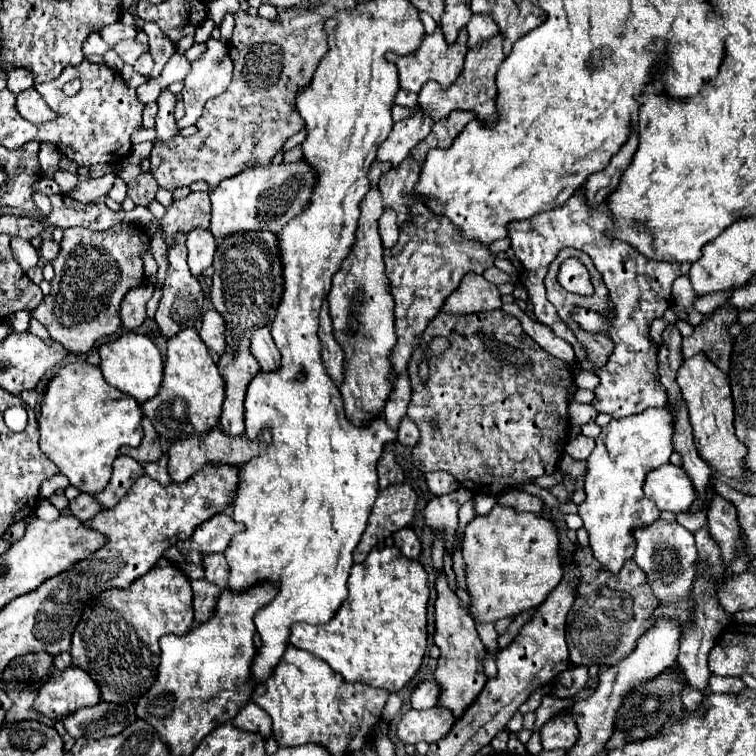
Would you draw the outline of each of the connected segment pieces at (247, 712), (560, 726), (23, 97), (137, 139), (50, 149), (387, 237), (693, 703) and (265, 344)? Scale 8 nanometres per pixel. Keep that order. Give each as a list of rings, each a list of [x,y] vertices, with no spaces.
[[[249,702],[243,710],[239,710],[239,714],[233,720],[233,726],[269,736],[271,734],[271,716],[265,710],[261,710],[257,704]]]
[[[559,716],[541,728],[543,750],[569,750],[577,742],[577,736],[579,730],[571,716]]]
[[[29,88],[17,96],[17,112],[33,124],[41,124],[55,118],[55,112],[47,106],[47,102],[35,88]]]
[[[143,126],[136,130],[131,137],[132,144],[138,144],[145,141],[150,141],[155,144],[156,132],[155,129],[146,129]]]
[[[41,142],[41,150],[39,150],[39,158],[41,158],[41,170],[47,178],[53,178],[53,174],[59,170],[59,160],[61,154],[59,150],[55,150],[55,146]]]
[[[385,210],[383,218],[379,220],[379,234],[383,240],[383,248],[393,248],[399,238],[399,226],[397,226],[397,214],[395,210]]]
[[[687,685],[682,691],[681,701],[688,712],[693,712],[693,710],[699,710],[703,697],[701,692],[693,690]]]
[[[263,326],[259,330],[255,330],[253,338],[251,338],[251,354],[257,358],[259,366],[267,372],[277,370],[279,368],[279,360],[281,360],[281,352],[277,350],[273,338],[271,338],[271,330],[269,326]]]

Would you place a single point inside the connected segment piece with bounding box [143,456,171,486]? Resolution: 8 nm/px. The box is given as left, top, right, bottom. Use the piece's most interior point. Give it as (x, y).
(158, 470)

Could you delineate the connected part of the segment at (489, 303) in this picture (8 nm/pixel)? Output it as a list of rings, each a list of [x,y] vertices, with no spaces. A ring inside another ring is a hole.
[[[467,274],[455,294],[443,304],[443,310],[451,314],[475,314],[495,308],[501,308],[499,288],[481,274]]]

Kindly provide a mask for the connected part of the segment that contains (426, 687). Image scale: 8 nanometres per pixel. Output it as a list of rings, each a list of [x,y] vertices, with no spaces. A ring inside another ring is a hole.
[[[425,680],[415,688],[415,692],[411,696],[411,704],[415,710],[427,710],[427,708],[433,708],[437,704],[437,698],[439,698],[437,682]]]

